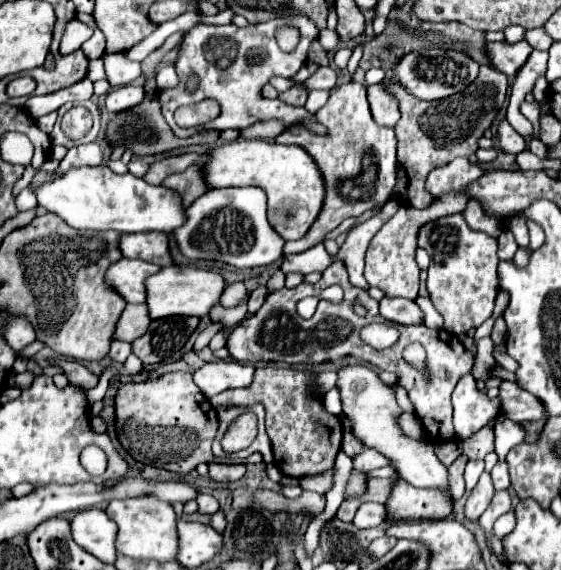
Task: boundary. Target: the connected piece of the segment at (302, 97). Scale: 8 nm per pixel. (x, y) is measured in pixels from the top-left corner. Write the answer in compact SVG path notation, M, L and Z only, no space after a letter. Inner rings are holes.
M291 87L289 91L279 93L279 99L281 99L283 103L287 103L287 105L297 105L297 107L301 107L301 105L305 105L305 101L307 101L307 91L305 91L303 87Z

